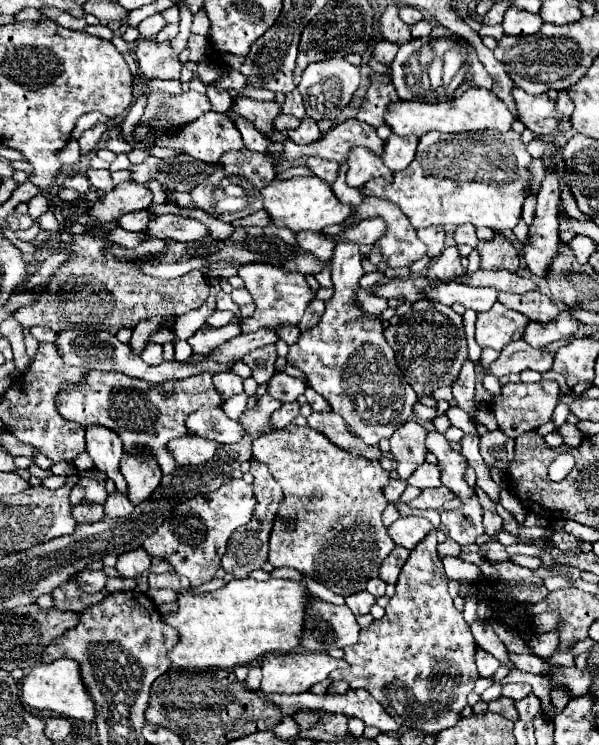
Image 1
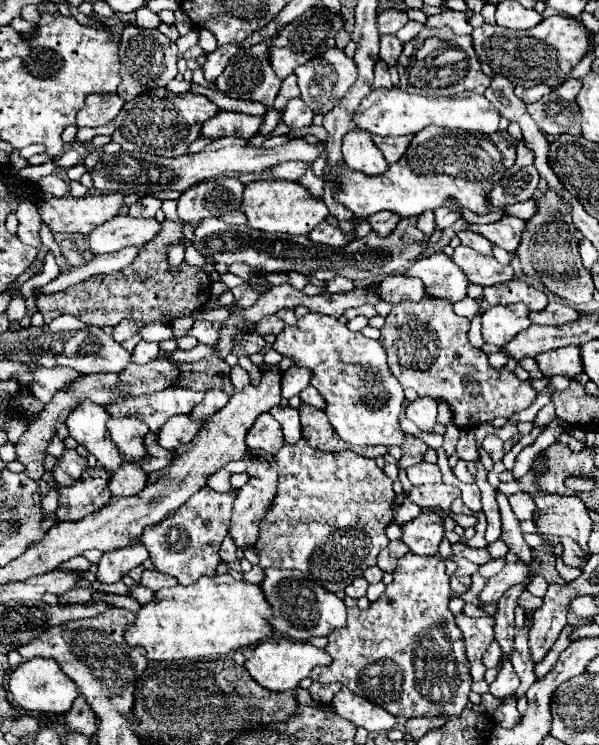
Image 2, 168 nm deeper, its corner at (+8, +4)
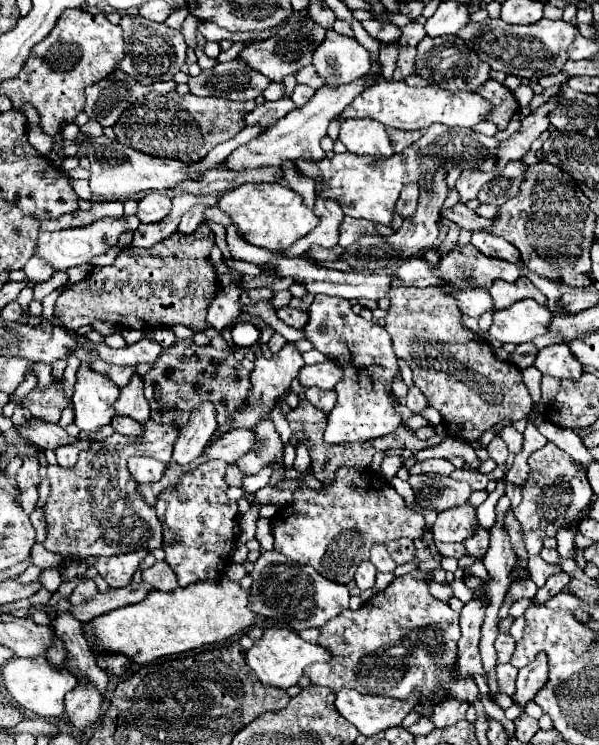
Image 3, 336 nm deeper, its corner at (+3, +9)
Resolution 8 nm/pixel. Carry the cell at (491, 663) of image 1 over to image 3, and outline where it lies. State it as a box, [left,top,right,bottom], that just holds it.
[495,633,515,663]

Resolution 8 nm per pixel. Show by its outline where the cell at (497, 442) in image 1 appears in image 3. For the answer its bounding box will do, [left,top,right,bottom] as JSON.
[487,437,509,465]

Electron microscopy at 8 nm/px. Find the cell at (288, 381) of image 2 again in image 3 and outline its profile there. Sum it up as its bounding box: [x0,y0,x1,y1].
[299,359,341,389]

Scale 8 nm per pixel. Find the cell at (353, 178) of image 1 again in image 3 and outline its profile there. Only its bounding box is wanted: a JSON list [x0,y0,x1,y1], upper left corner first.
[339,119,393,155]

